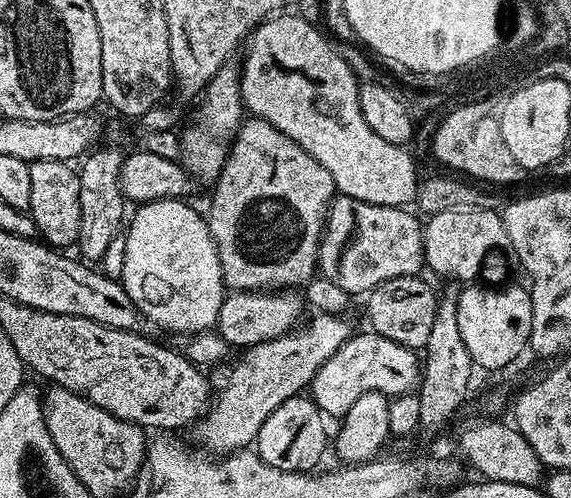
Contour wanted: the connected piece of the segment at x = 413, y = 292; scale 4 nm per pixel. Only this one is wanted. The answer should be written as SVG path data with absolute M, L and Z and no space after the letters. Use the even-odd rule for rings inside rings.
M405 275L384 281L373 287L365 296L366 315L370 318L369 330L380 333L380 337L388 337L388 341L396 341L396 345L425 348L432 333L432 321L436 321L439 296L418 275Z

